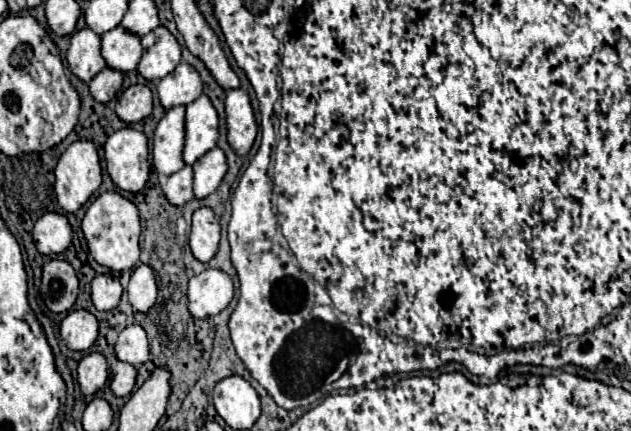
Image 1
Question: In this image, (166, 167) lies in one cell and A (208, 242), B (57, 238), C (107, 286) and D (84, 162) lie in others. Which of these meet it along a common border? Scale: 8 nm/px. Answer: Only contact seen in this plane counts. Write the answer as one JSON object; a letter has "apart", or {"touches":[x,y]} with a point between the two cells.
{"A":"apart","B":"apart","C":"apart","D":"apart"}

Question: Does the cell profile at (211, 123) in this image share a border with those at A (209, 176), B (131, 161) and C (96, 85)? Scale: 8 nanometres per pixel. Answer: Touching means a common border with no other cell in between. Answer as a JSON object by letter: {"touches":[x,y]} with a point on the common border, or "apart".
{"A":{"touches":[203,154]},"B":"apart","C":"apart"}

